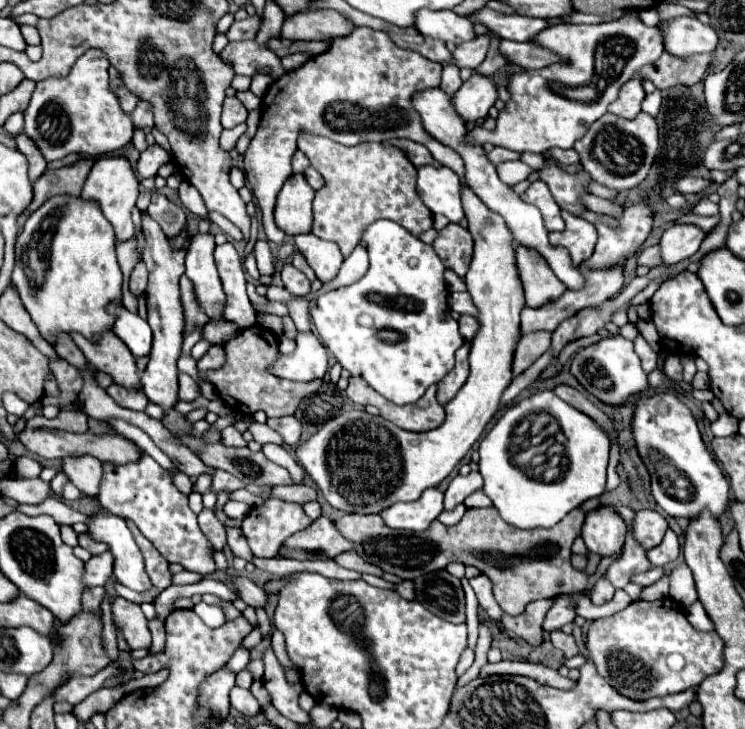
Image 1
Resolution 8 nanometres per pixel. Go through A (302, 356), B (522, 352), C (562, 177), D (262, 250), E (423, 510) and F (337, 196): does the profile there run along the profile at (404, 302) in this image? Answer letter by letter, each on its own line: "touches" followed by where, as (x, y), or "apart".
A: touches (324, 346)
B: apart
C: apart
D: apart
E: apart
F: touches (392, 221)

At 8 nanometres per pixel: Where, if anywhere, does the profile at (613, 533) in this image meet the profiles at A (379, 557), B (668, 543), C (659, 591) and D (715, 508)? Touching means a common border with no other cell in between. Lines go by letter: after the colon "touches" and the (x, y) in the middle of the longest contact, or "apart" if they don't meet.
A: touches (582, 523)
B: apart
C: apart
D: apart

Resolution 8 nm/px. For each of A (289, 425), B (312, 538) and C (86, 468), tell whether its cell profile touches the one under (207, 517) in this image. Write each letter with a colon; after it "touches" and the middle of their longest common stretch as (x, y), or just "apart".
A: apart
B: apart
C: apart

